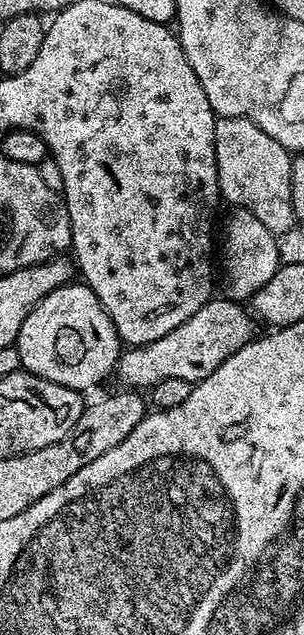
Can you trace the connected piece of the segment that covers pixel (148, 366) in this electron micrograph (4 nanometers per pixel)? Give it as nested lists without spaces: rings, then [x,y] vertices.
[[[214,296],[210,298],[191,320],[183,320],[179,328],[167,332],[167,336],[159,336],[159,340],[148,342],[145,346],[129,348],[119,359],[119,375],[129,388],[152,388],[159,380],[187,380],[194,384],[202,382],[223,360],[227,360],[239,348],[243,348],[255,337],[255,319],[248,309],[245,310],[240,301],[228,297]]]

